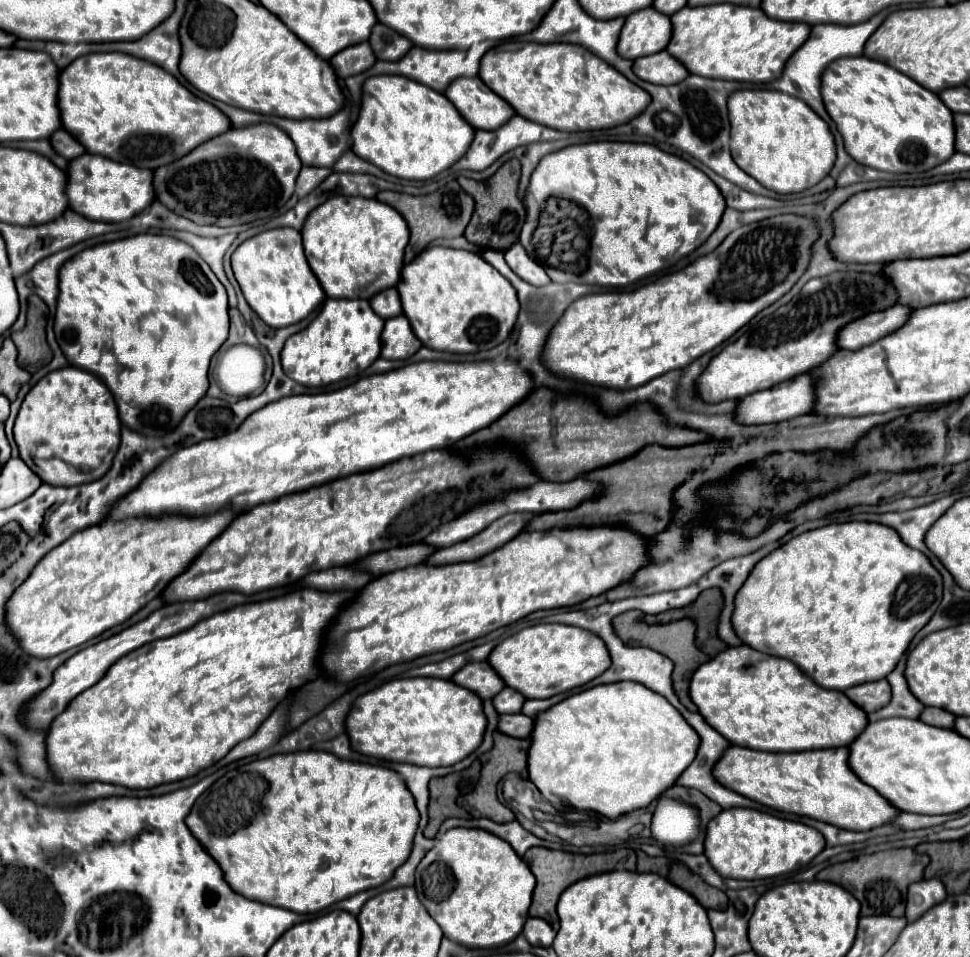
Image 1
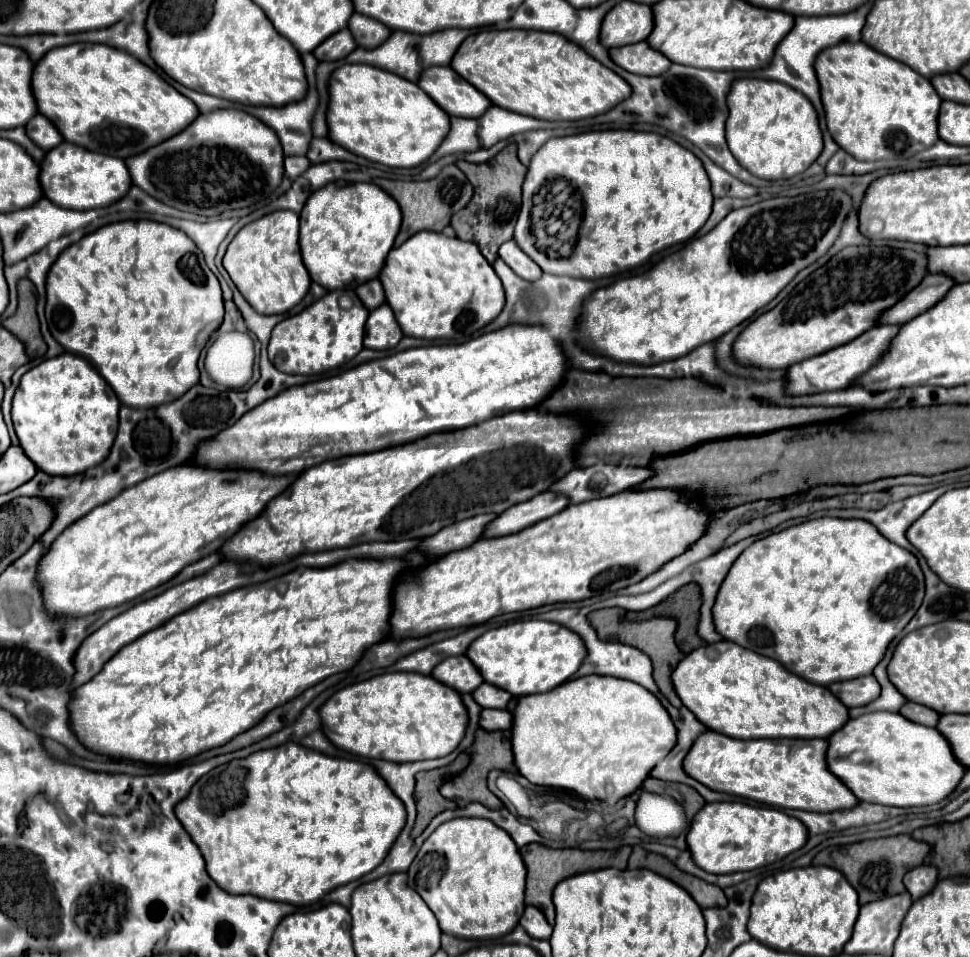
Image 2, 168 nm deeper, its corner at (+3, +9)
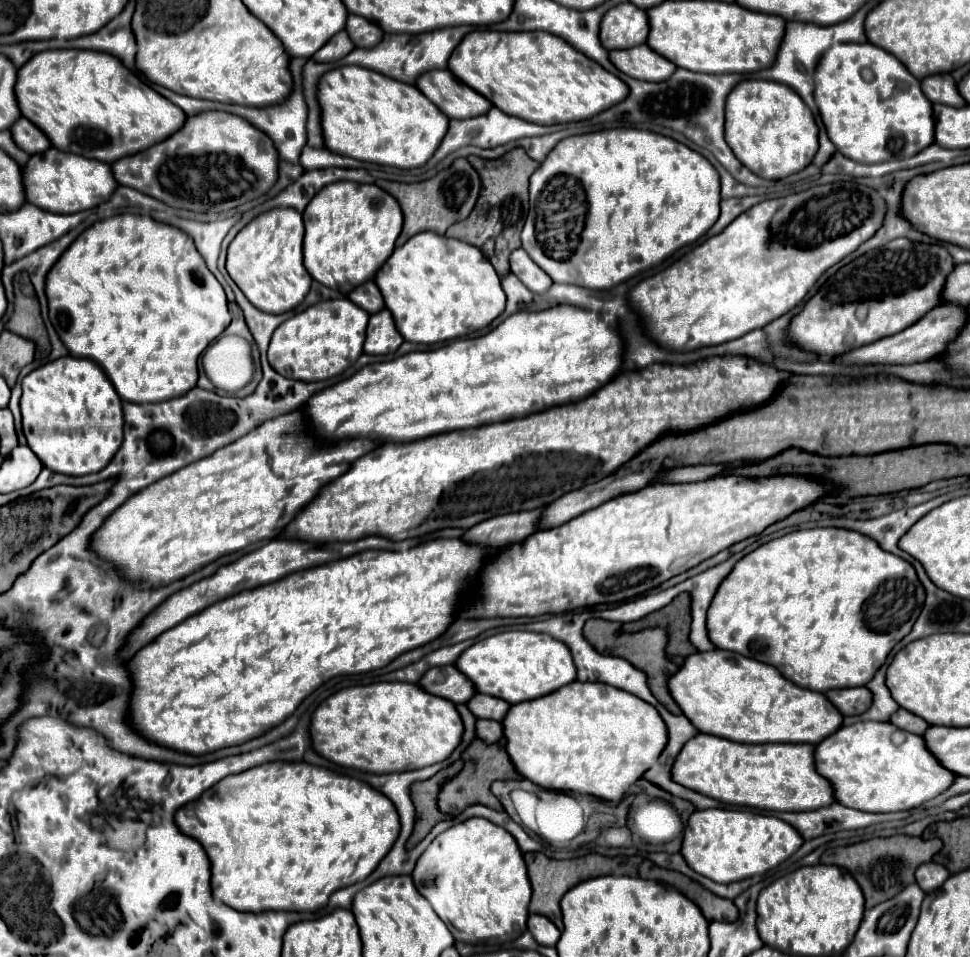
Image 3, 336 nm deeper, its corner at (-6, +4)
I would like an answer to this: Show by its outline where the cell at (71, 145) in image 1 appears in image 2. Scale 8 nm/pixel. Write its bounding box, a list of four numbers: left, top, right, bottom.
[24,114,62,150]

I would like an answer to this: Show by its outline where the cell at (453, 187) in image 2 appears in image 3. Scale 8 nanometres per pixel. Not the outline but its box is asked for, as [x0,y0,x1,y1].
[377,159,479,245]

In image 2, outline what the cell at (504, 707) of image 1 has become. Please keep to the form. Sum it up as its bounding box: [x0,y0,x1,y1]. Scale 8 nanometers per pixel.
[472,684,510,710]

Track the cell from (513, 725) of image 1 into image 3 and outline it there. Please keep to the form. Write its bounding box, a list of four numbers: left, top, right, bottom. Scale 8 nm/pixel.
[477,719,503,743]

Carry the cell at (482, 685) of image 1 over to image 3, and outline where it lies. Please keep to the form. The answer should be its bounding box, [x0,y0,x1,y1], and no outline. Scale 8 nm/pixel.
[419,665,475,703]

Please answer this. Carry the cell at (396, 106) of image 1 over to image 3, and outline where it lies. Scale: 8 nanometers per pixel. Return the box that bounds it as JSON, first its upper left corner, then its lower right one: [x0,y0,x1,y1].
[317,65,449,169]

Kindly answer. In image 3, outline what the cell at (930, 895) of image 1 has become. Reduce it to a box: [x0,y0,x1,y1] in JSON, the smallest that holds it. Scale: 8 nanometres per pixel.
[915,863,949,893]

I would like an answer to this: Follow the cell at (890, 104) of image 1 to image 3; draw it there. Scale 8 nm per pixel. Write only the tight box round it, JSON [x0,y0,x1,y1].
[815,43,935,163]

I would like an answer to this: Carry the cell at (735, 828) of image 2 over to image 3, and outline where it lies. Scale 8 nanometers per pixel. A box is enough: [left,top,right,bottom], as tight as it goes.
[681,809,803,883]

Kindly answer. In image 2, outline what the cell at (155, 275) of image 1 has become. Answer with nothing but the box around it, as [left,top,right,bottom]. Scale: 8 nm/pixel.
[46,220,224,408]

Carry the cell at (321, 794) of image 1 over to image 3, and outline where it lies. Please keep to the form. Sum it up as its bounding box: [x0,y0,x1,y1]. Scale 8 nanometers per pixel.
[175,761,399,911]

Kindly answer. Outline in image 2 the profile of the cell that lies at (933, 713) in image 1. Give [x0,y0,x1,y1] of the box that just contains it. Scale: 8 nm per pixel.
[898,702,938,726]

